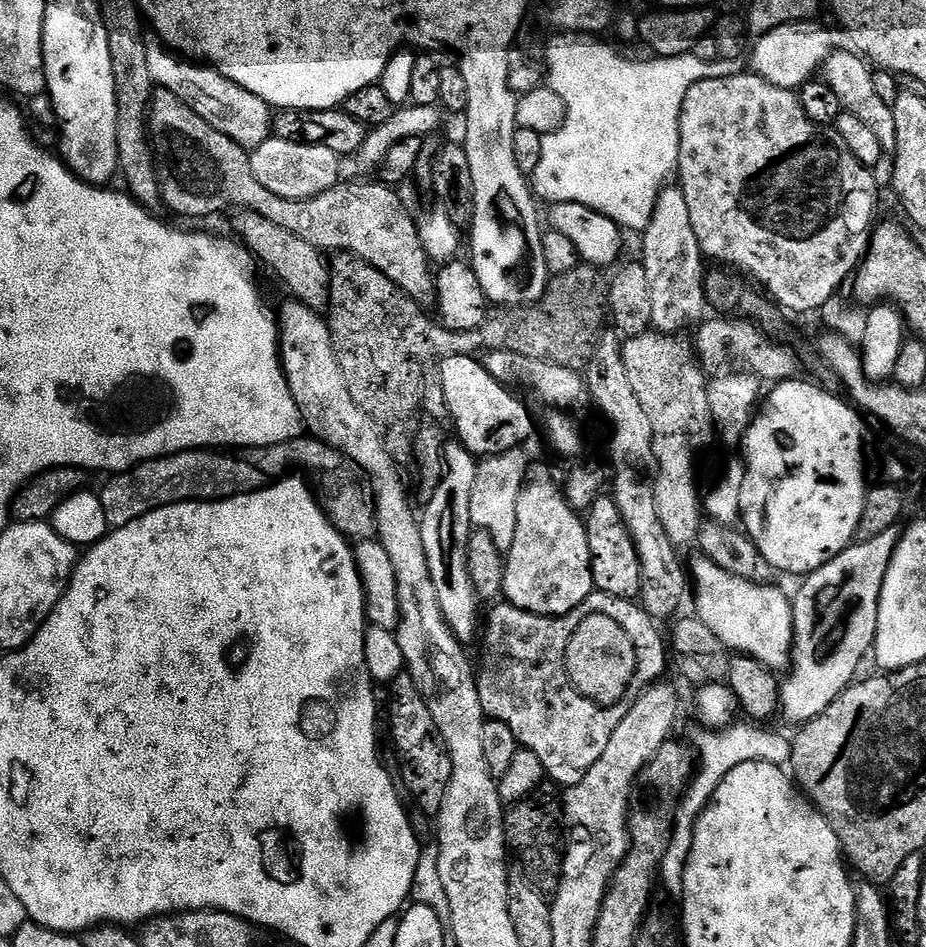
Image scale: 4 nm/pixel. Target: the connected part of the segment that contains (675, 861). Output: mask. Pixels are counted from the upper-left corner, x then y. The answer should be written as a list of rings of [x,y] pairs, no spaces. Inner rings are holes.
[[[733,722],[727,728],[701,731],[700,748],[698,747],[698,763],[696,771],[688,787],[684,789],[684,796],[676,808],[676,823],[672,826],[672,837],[666,854],[660,859],[658,869],[659,879],[670,891],[679,893],[684,886],[684,866],[688,861],[688,854],[692,849],[694,830],[700,815],[714,798],[718,786],[722,786],[722,778],[734,770],[734,766],[742,766],[746,762],[761,760],[767,764],[787,765],[792,758],[792,740],[784,737],[780,732],[771,732],[768,726],[761,726],[756,722]]]

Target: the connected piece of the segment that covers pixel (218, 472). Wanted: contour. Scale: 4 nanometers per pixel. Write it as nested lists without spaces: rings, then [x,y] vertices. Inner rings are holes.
[[[193,450],[179,452],[173,456],[163,456],[157,460],[148,460],[132,468],[129,472],[113,475],[104,484],[104,489],[99,489],[98,495],[102,502],[102,510],[106,510],[106,522],[109,529],[121,528],[147,512],[156,508],[165,508],[168,504],[183,504],[186,500],[229,500],[231,496],[240,496],[244,492],[256,492],[265,487],[266,478],[262,470],[258,470],[246,458],[240,460],[236,454],[229,454],[224,450]]]

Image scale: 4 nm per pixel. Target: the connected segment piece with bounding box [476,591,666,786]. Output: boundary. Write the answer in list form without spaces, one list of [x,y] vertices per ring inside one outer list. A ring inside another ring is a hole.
[[[593,591],[591,596],[582,602],[570,614],[565,616],[539,616],[530,614],[526,610],[518,610],[507,602],[496,602],[491,605],[488,612],[488,625],[483,625],[482,640],[484,636],[484,653],[478,660],[478,675],[476,685],[482,702],[482,710],[489,720],[506,722],[510,730],[514,730],[514,738],[521,748],[529,748],[534,754],[538,754],[538,762],[542,762],[547,779],[557,780],[563,786],[580,784],[582,778],[586,778],[586,770],[602,758],[602,750],[610,743],[610,734],[618,730],[618,722],[626,718],[630,706],[636,701],[641,692],[650,684],[655,684],[661,679],[664,672],[664,660],[666,664],[666,640],[660,637],[657,621],[644,613],[643,608],[637,606],[633,601],[623,600],[608,596],[604,592]],[[584,614],[592,614],[598,618],[606,618],[618,626],[618,630],[631,642],[629,652],[633,655],[632,672],[628,676],[624,686],[630,686],[630,696],[622,704],[602,702],[596,700],[596,696],[586,694],[570,676],[570,668],[566,666],[568,661],[568,650],[574,642],[576,634],[572,634],[572,628],[578,624],[578,620]]]

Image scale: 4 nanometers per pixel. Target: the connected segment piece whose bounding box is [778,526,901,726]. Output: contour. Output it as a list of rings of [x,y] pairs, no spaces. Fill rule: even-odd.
[[[895,526],[877,537],[849,544],[845,552],[803,577],[804,585],[796,596],[794,592],[790,671],[779,685],[778,708],[795,726],[822,714],[857,679],[860,663],[869,659],[876,643],[882,582],[900,533]]]

